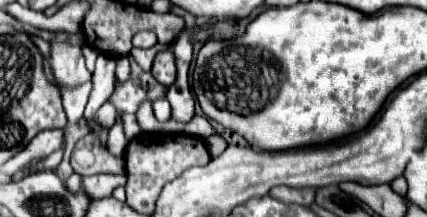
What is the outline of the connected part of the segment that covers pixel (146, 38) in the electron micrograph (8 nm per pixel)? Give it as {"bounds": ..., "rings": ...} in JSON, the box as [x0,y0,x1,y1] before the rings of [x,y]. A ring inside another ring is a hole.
{"bounds":[132,31,157,48],"rings":[[[151,31],[138,32],[132,38],[132,45],[137,48],[151,48],[153,44],[157,44],[157,37]]]}

